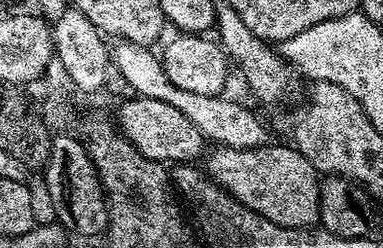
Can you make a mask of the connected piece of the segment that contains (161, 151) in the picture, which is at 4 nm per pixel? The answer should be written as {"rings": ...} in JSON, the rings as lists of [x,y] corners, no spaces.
{"rings":[[[130,95],[116,112],[116,125],[142,155],[153,161],[194,163],[203,156],[208,145],[206,137],[191,119],[160,99]]]}

